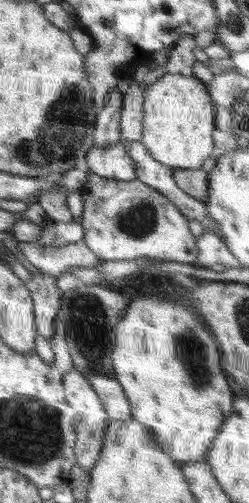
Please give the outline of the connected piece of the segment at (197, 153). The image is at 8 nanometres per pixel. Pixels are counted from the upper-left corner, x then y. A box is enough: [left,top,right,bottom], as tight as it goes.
[140,74,215,169]

